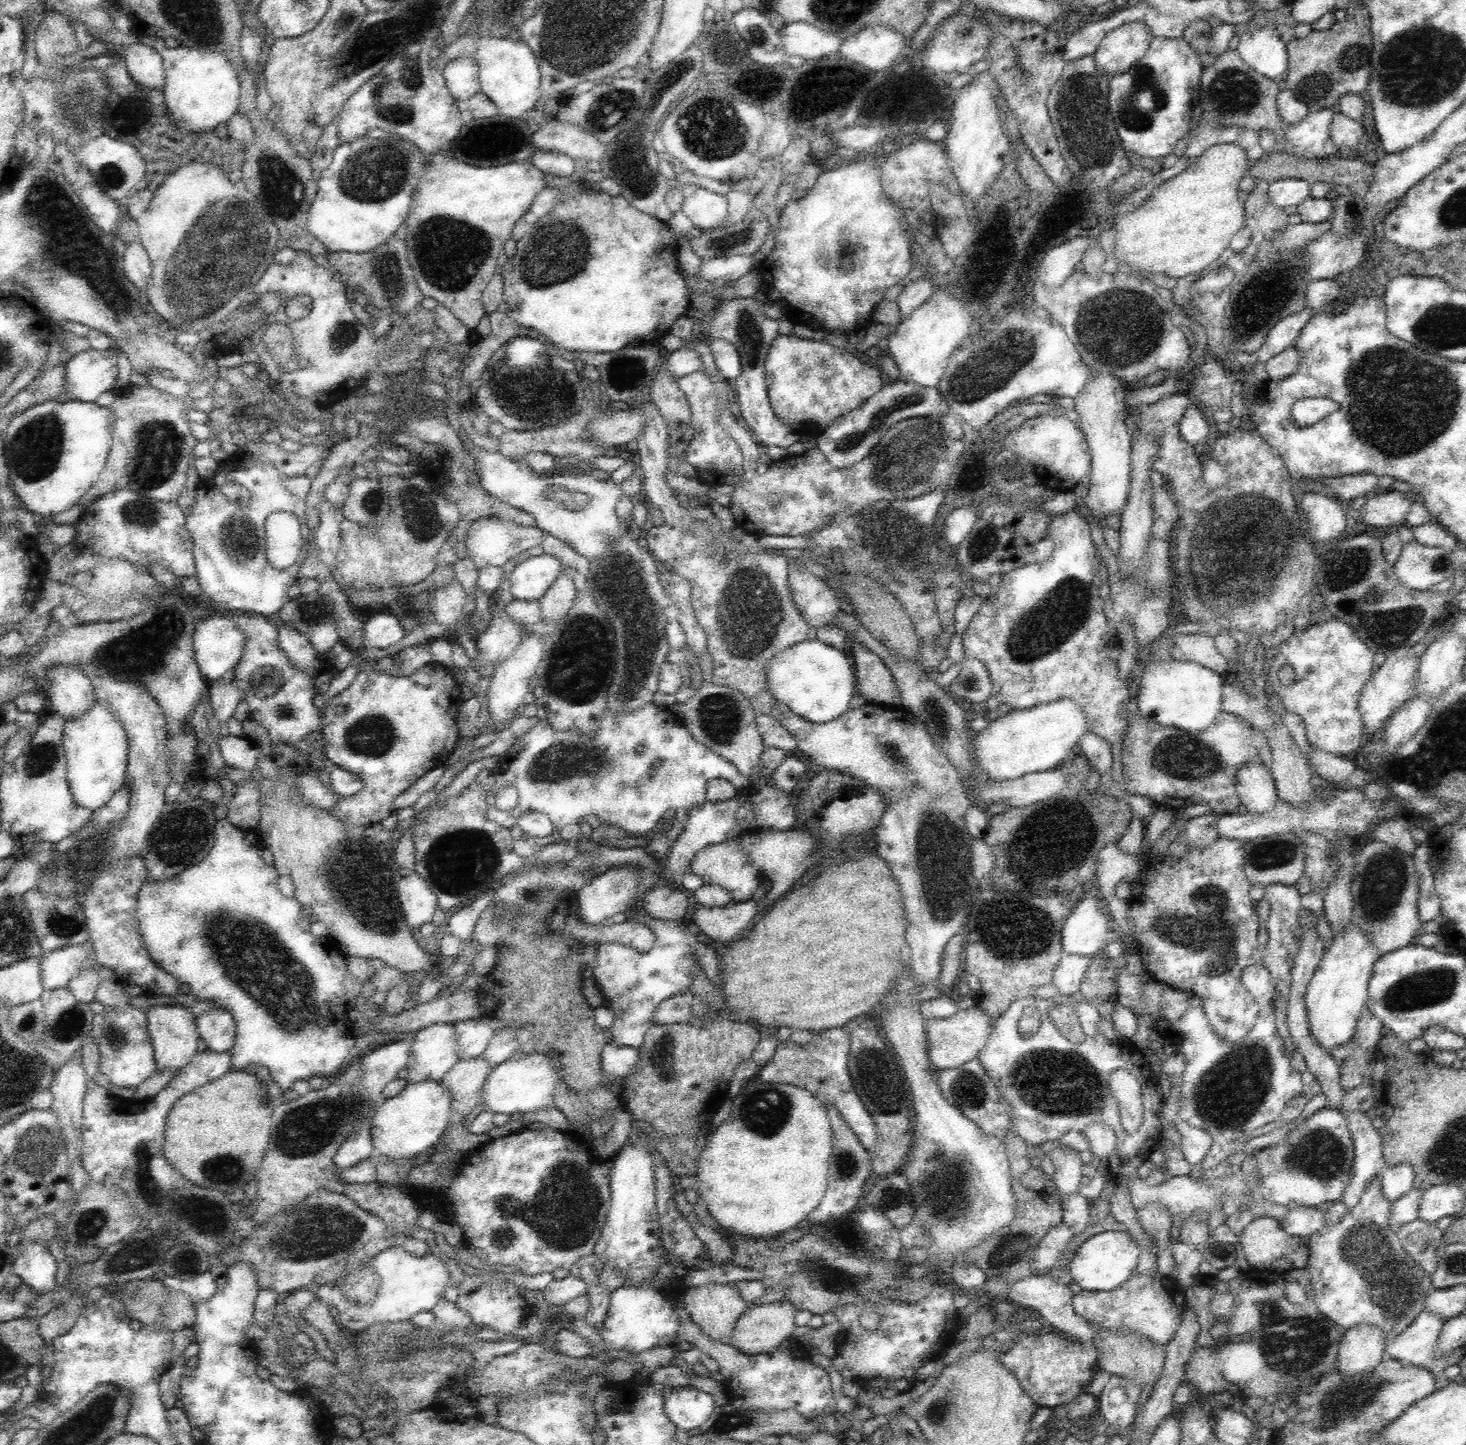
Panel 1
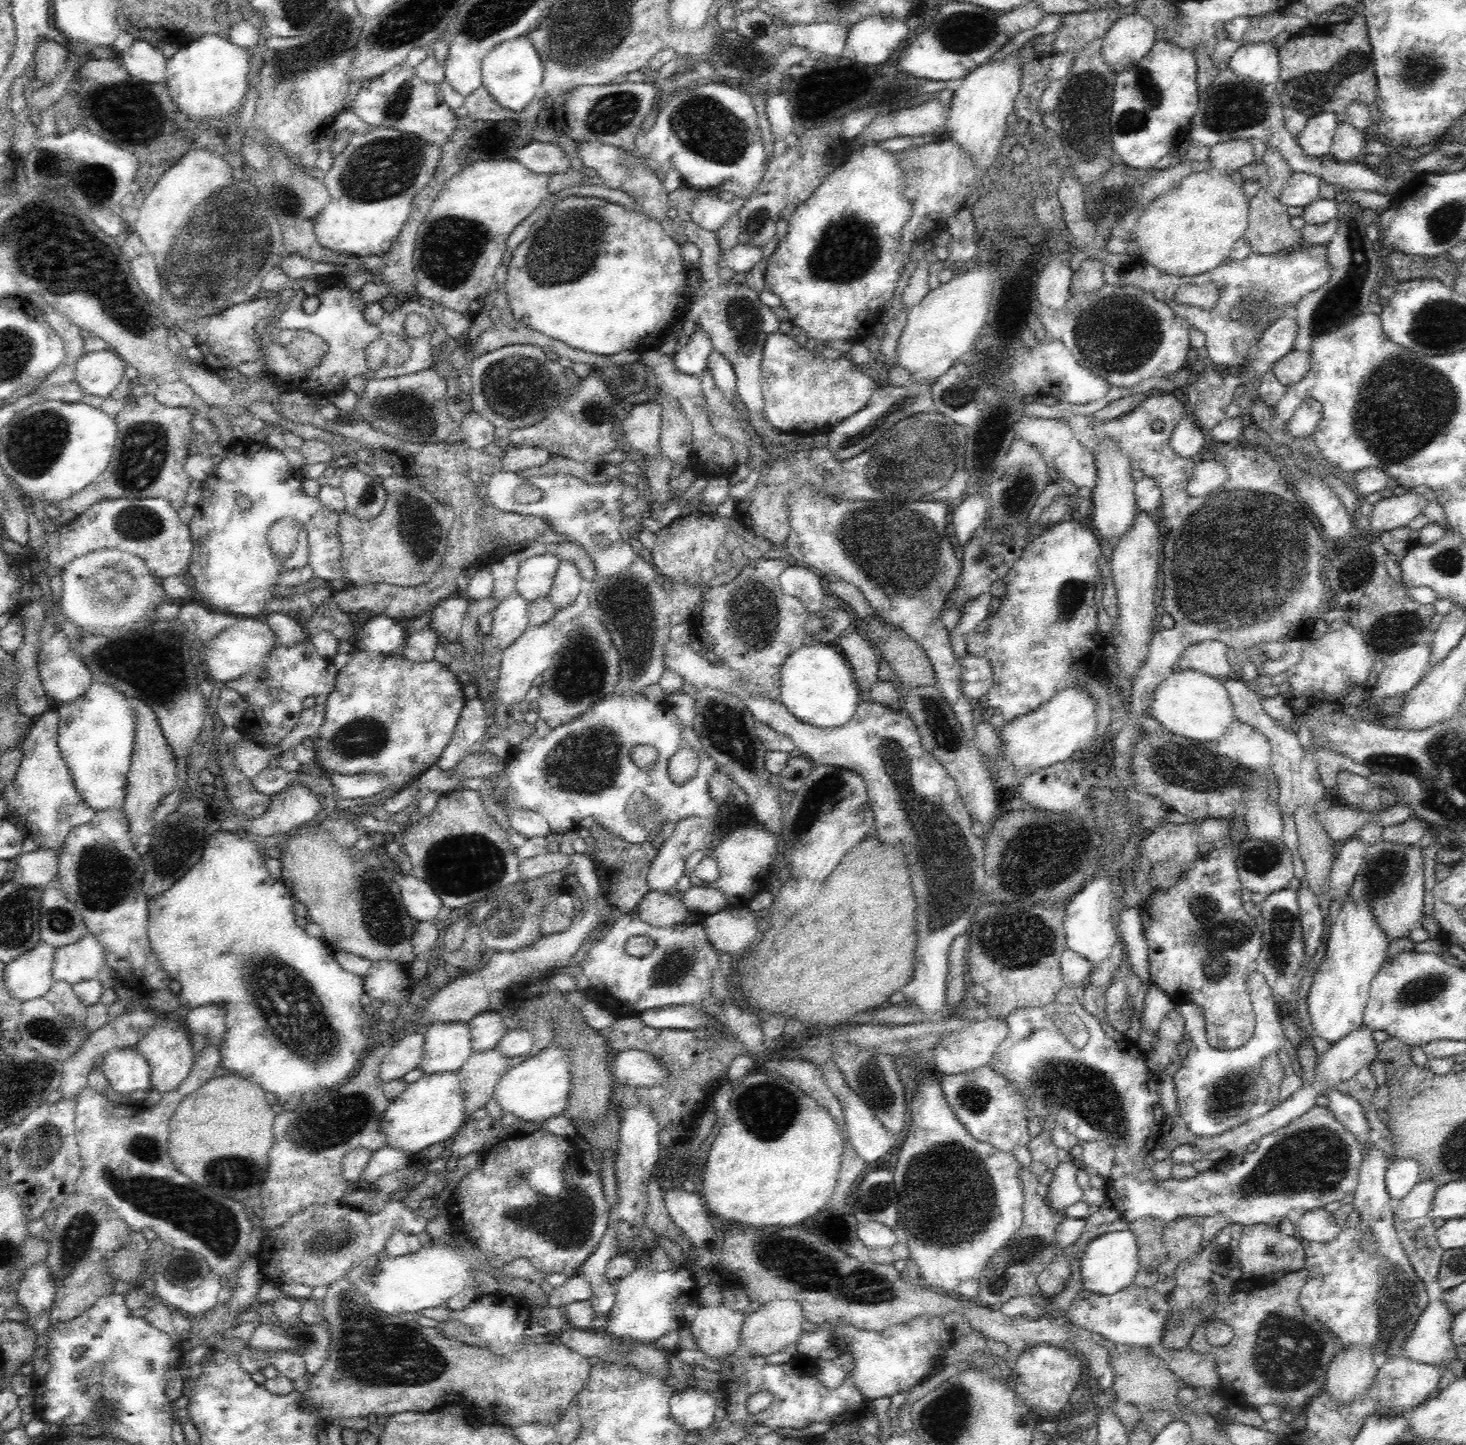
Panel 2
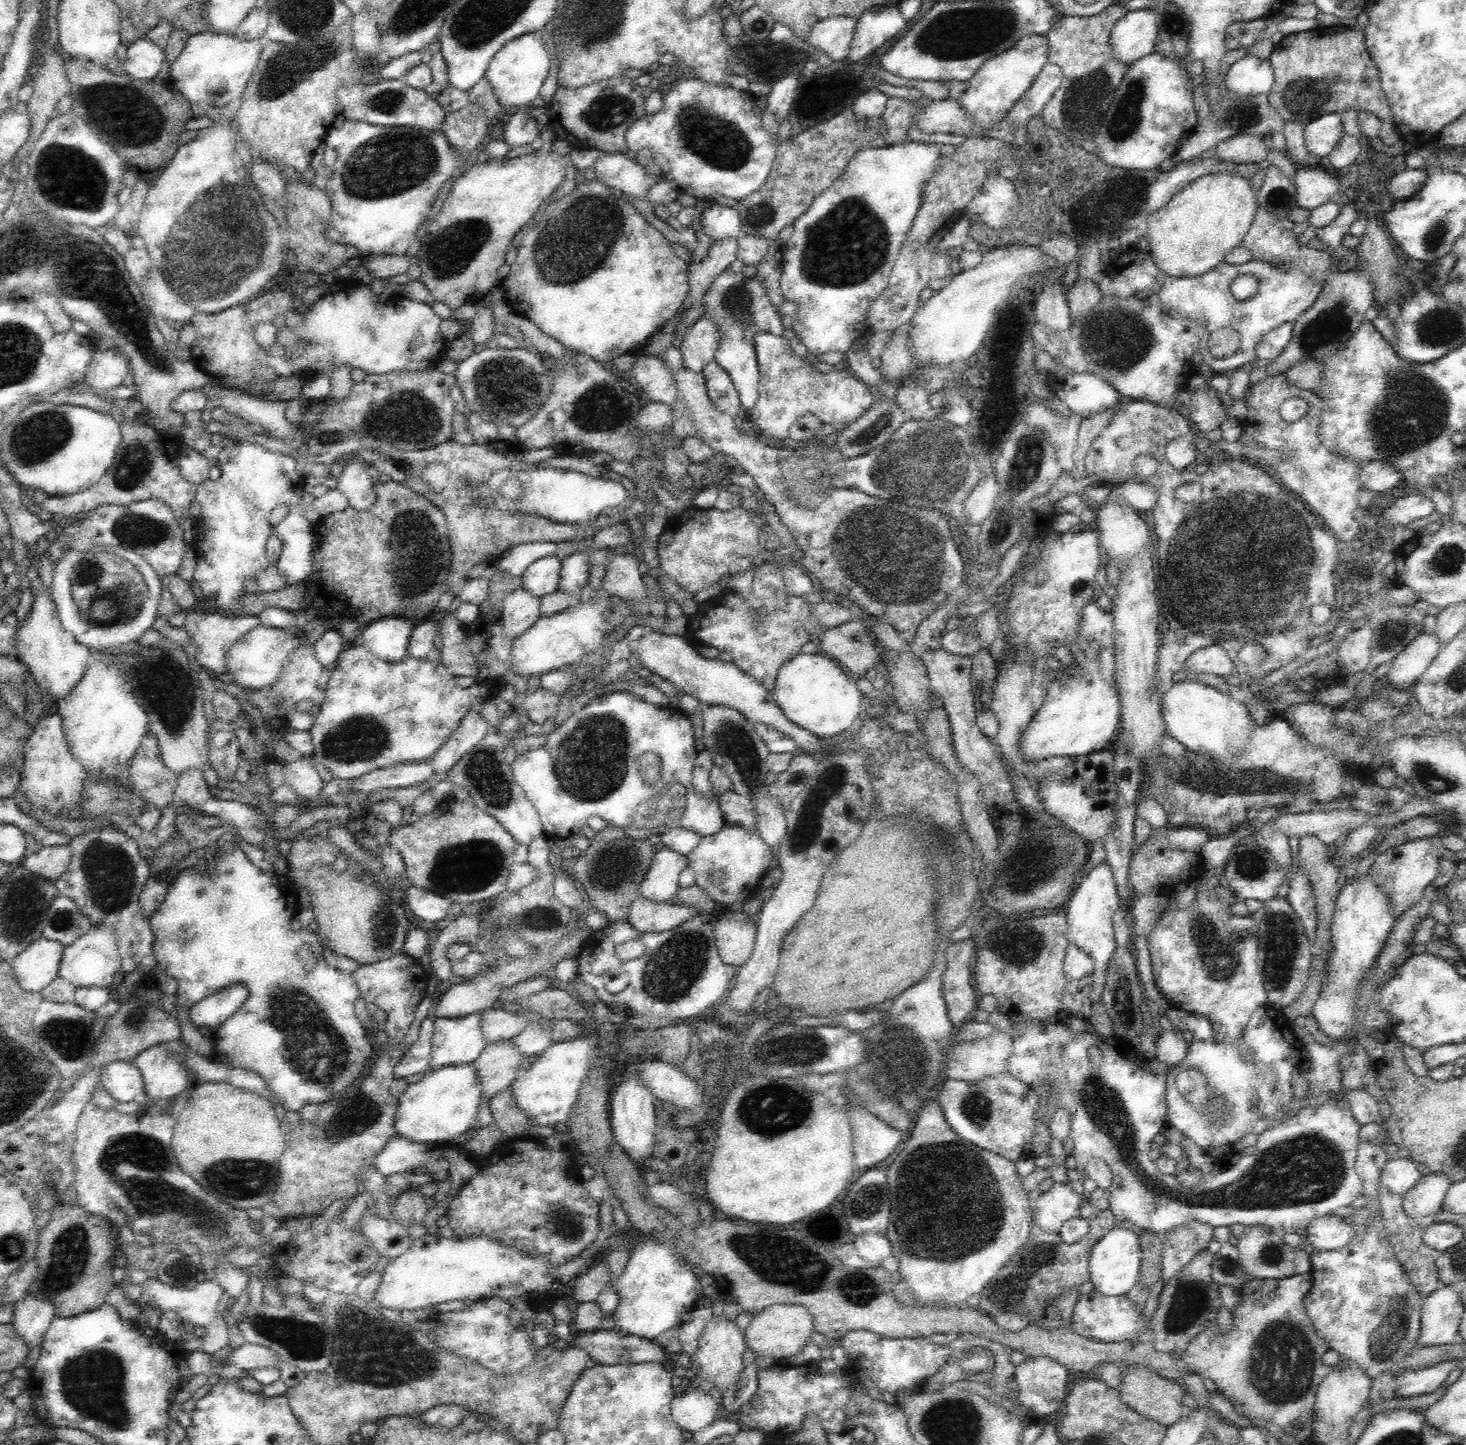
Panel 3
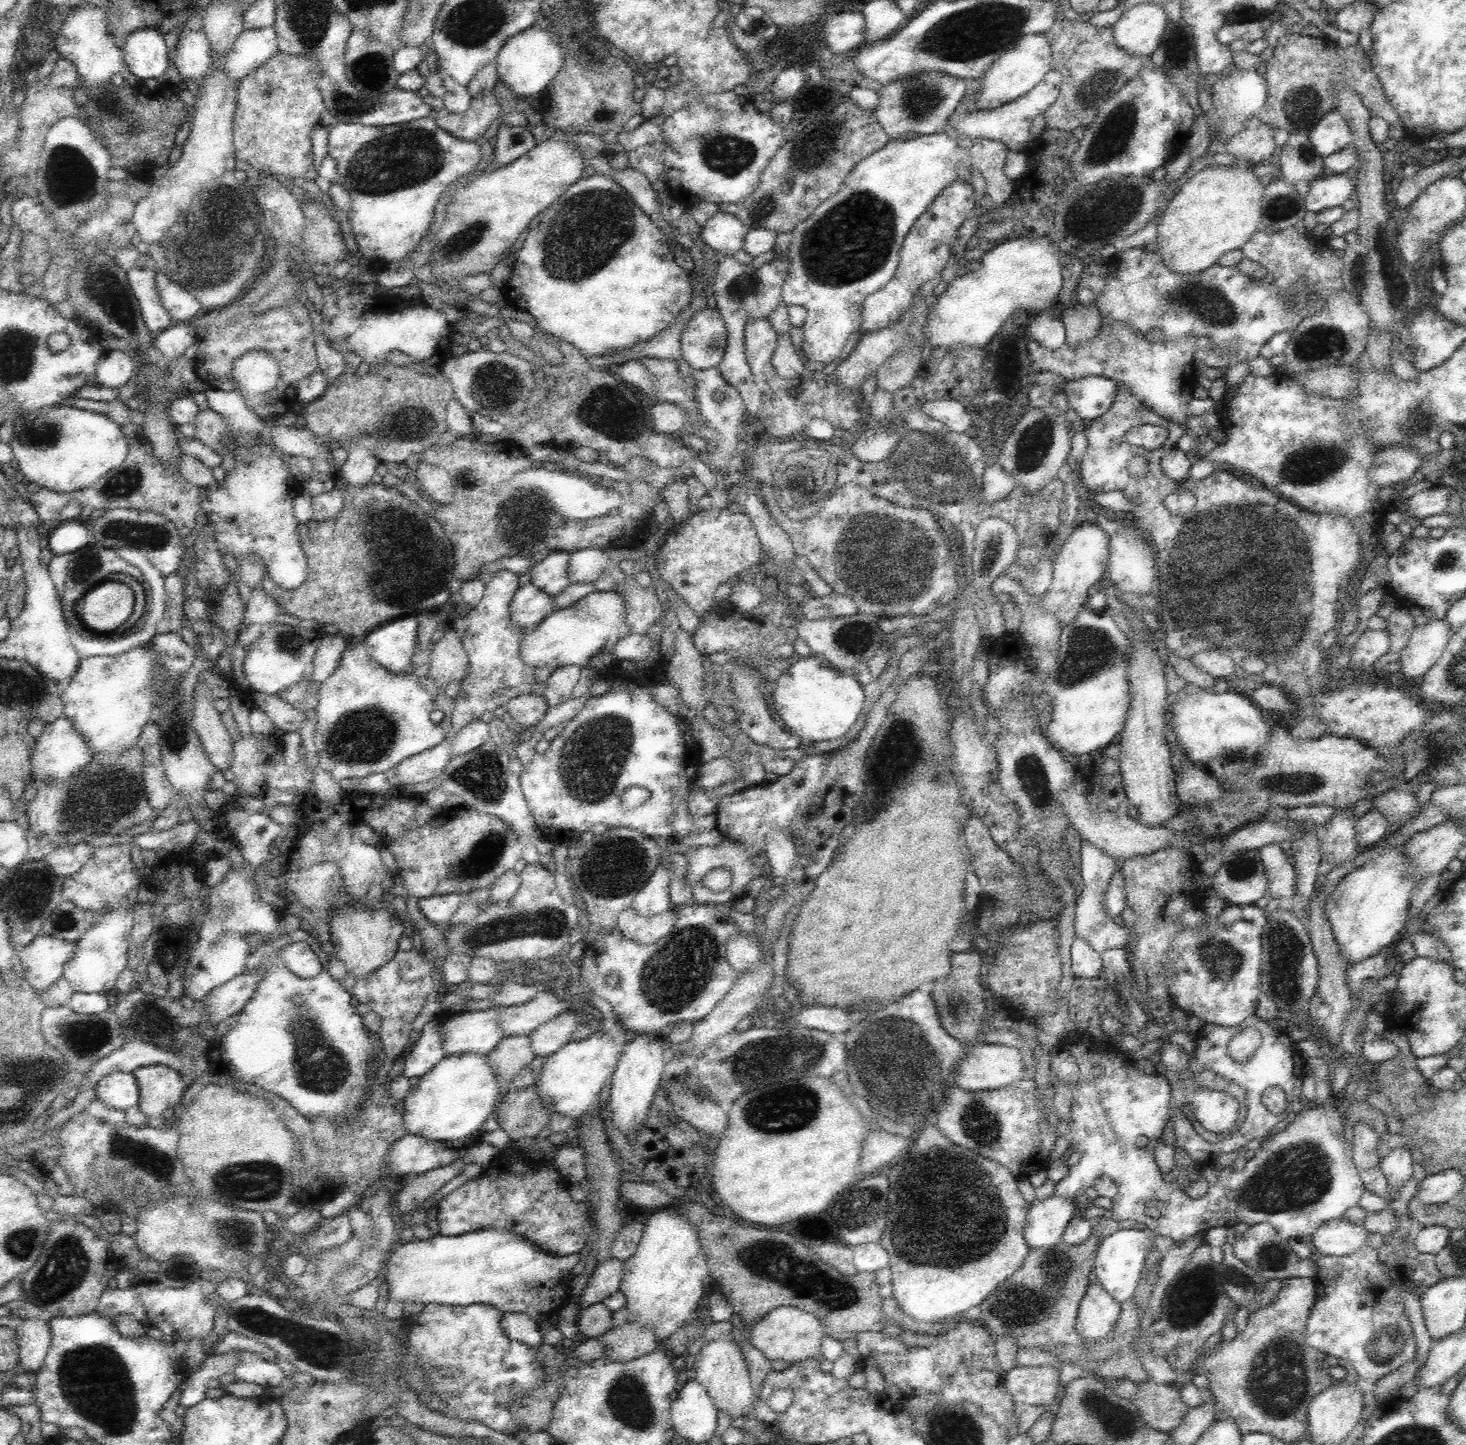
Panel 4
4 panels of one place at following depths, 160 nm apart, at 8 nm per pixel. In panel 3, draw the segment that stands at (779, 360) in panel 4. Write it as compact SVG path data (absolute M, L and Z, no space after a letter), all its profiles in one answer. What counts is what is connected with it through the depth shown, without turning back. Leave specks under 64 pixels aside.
M729 268L714 278L714 282L704 294L702 317L710 319L718 328L720 340L715 352L715 361L730 375L739 393L742 411L750 410L759 398L759 364L755 349L755 336L759 332L782 335L781 314L771 303L766 287L758 277L745 277Z

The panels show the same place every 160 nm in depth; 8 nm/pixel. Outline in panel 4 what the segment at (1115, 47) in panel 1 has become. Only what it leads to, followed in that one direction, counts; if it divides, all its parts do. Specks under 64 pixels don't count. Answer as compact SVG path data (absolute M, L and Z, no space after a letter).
M1152 3L1136 4L1127 8L1112 26L1113 39L1124 52L1149 59L1160 44L1166 22L1168 17L1162 6Z

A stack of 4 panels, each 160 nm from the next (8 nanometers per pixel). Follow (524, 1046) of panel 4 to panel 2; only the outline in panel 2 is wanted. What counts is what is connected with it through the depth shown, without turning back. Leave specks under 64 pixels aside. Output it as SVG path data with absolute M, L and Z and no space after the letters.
M498 1049L473 1052L458 1070L464 1092L464 1115L471 1117L493 1100L495 1087L510 1069L507 1056Z

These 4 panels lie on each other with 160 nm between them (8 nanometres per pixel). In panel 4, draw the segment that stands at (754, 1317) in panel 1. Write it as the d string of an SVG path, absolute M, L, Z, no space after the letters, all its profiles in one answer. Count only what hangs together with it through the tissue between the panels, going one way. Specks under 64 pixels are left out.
M779 1306L770 1310L747 1331L750 1343L768 1360L800 1362L821 1352L822 1339L826 1336L824 1325L812 1314L797 1306Z

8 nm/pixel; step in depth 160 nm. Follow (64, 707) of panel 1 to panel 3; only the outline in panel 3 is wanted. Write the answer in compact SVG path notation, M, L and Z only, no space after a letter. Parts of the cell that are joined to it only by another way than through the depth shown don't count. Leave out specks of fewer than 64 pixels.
M47 591L35 595L32 614L21 624L17 632L18 644L13 657L22 661L36 681L38 688L52 698L63 697L81 681L91 664L94 662L95 652L92 649L78 644L70 632L63 628L59 611L55 606L51 594Z

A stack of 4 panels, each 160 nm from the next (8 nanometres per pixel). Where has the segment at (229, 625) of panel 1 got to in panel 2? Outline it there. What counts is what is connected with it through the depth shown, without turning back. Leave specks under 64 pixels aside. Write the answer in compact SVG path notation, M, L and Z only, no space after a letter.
M242 618L233 623L220 635L208 638L209 642L201 647L206 651L206 668L210 678L220 680L220 685L236 678L243 677L248 672L256 672L262 669L267 662L270 652L279 643L276 634L269 628L268 622L258 622L254 618Z

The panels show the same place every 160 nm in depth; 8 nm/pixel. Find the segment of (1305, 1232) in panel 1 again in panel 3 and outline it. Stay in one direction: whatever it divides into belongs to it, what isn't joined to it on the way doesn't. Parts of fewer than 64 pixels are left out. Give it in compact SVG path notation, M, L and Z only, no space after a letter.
M1327 1215L1310 1221L1306 1233L1306 1238L1316 1249L1336 1250L1348 1244L1355 1231L1351 1218Z

